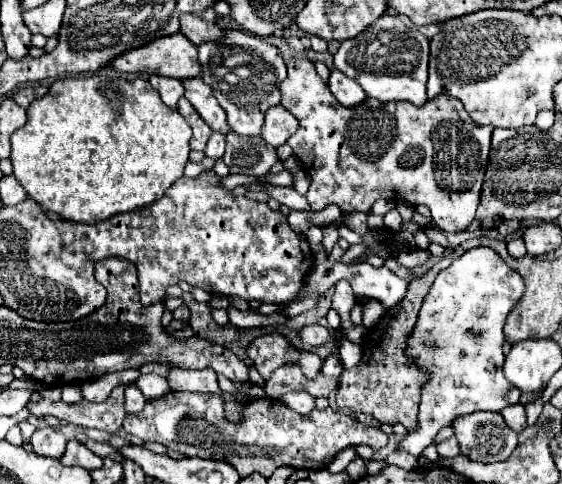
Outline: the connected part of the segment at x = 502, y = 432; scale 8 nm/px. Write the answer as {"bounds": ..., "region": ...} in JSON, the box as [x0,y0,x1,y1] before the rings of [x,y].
{"bounds":[454,412,516,462],"region":[[[474,412],[454,420],[460,454],[474,462],[500,462],[514,452],[516,432],[506,426],[500,412]]]}

